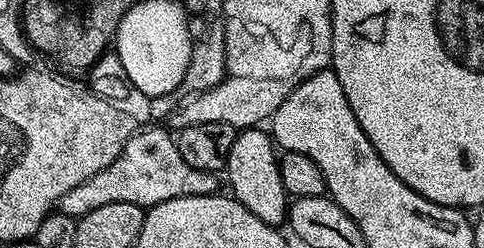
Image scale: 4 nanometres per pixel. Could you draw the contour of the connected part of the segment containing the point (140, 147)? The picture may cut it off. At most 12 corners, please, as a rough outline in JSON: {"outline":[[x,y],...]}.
{"outline":[[131,133],[116,160],[63,196],[79,219],[104,204],[149,208],[204,196],[219,175],[192,168],[175,135]]}

